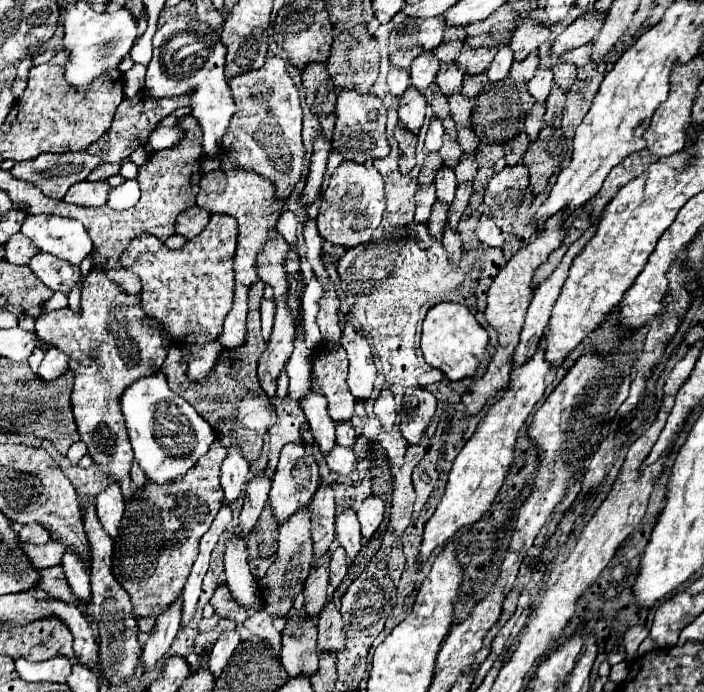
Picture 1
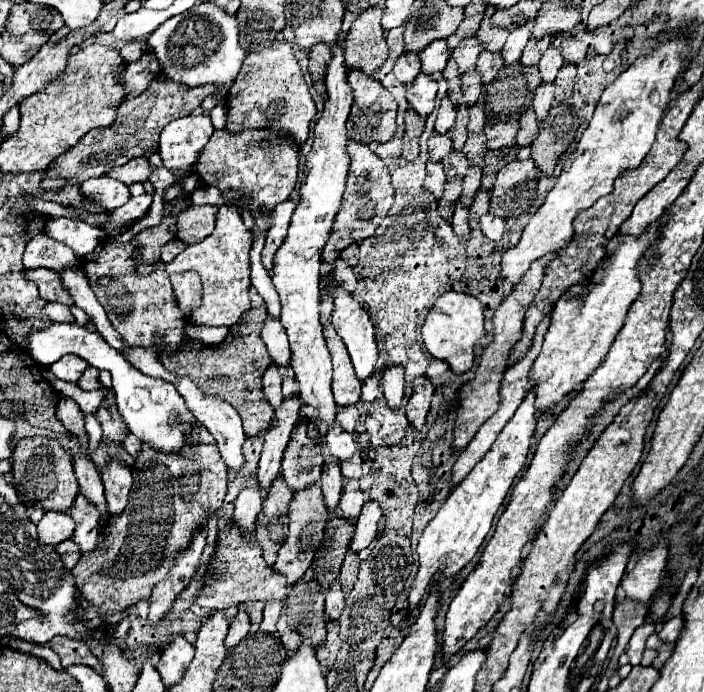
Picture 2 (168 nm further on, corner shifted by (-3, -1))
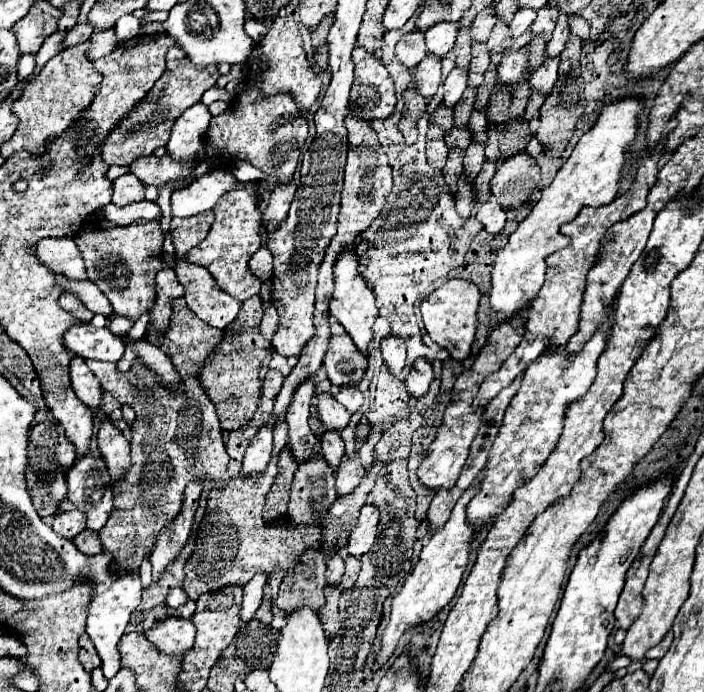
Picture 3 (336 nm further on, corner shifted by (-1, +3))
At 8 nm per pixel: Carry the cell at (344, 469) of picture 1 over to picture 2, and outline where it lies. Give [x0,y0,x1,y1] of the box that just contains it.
[325,421,355,459]

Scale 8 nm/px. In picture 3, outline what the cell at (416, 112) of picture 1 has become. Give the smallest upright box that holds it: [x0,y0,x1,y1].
[413,55,441,99]

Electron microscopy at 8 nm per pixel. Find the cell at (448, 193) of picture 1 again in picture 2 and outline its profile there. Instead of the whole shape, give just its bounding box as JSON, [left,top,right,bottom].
[441,149,469,177]

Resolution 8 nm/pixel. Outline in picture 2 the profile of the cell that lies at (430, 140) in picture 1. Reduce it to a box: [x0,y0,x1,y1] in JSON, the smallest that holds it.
[435,97,457,133]

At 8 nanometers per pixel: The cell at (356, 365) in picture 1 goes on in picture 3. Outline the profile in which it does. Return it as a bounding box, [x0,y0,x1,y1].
[329,251,377,353]

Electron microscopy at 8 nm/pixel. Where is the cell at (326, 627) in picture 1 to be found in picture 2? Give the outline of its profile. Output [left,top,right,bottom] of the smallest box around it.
[325,579,345,619]

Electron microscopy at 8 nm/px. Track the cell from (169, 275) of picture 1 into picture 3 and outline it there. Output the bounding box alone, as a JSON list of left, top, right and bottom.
[185,189,261,303]

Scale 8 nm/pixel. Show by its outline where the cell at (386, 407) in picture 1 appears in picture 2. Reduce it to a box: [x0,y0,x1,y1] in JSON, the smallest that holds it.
[383,363,403,407]

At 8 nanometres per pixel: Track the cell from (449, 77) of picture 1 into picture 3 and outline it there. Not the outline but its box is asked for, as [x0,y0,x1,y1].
[471,7,497,45]

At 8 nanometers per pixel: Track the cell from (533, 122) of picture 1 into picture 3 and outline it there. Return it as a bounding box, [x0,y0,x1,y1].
[529,59,559,95]

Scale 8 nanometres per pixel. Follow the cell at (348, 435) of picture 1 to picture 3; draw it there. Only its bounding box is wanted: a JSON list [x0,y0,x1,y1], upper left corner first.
[335,387,363,415]

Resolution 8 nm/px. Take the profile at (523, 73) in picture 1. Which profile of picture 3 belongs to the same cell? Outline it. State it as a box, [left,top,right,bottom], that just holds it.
[531,5,559,41]

